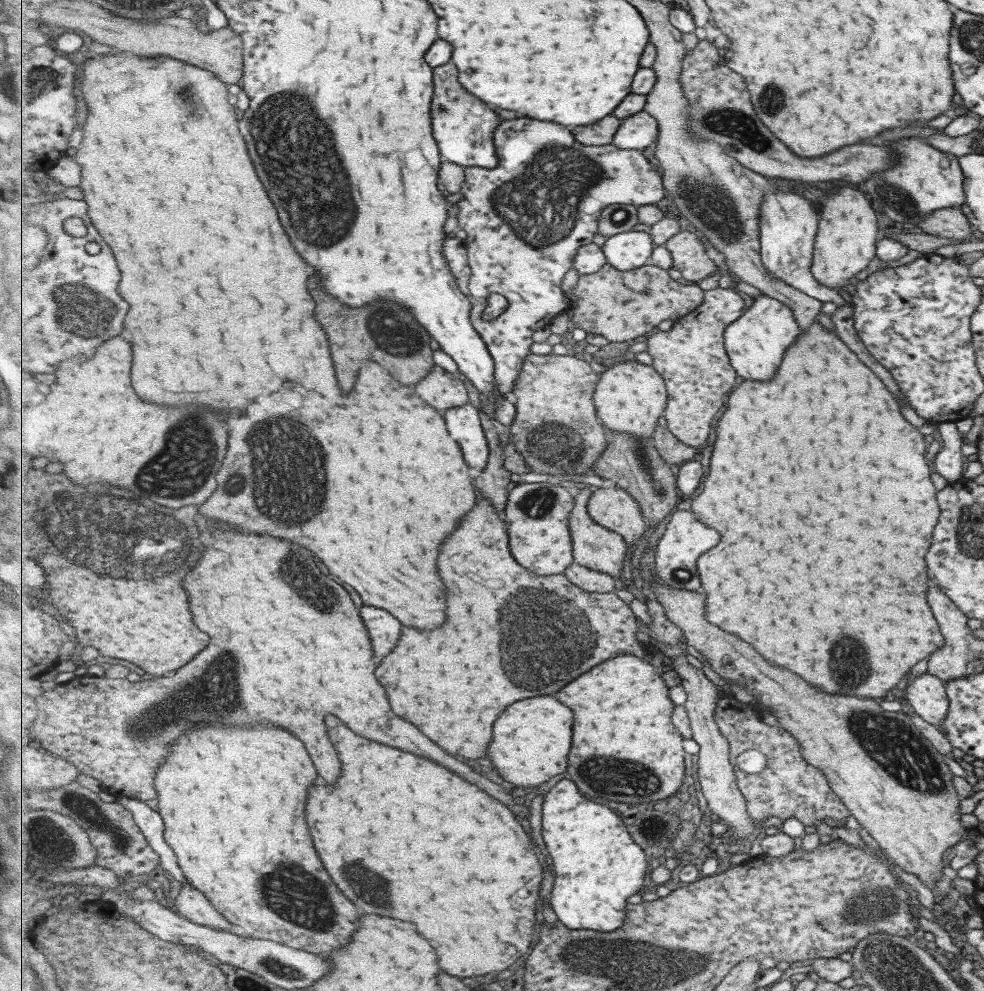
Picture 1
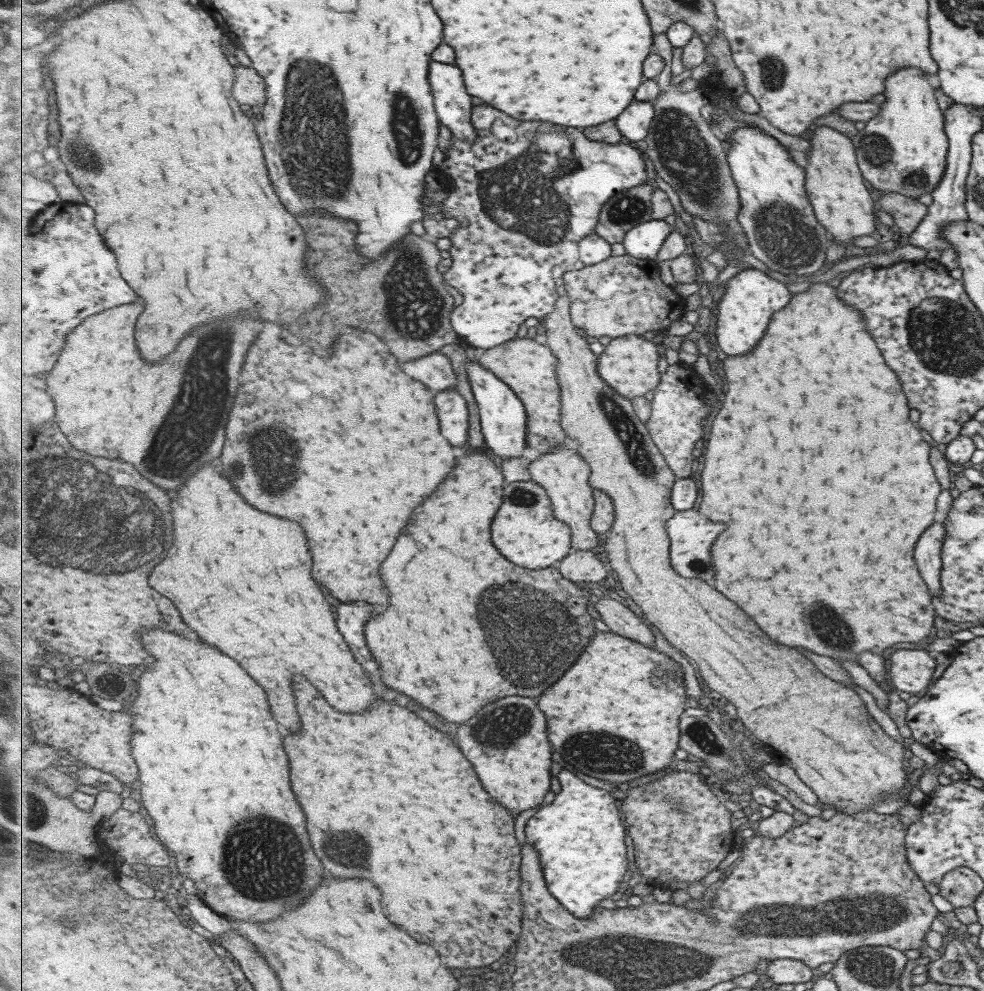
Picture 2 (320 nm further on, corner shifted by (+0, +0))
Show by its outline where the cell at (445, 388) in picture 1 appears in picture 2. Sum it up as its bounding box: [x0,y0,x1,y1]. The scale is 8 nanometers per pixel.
[403,351,457,392]

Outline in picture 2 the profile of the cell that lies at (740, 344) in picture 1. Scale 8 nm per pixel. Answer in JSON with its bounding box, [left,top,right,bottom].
[714,268,789,356]

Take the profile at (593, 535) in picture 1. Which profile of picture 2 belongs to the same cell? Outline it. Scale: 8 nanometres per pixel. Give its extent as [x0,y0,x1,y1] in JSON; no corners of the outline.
[531,442,602,551]

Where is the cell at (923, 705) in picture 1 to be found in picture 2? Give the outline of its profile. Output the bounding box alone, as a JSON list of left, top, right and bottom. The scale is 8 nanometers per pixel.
[887,649,935,696]

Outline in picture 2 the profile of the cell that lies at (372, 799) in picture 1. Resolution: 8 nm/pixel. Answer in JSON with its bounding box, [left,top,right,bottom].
[287,676,525,975]

